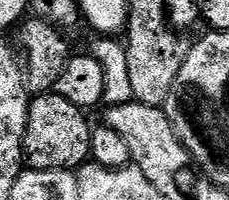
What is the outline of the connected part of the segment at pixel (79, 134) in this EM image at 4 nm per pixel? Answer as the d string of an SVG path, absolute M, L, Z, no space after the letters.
M53 90L46 94L39 94L29 103L29 118L23 139L23 159L30 170L78 170L88 163L91 155L91 133L93 124L87 121L88 113L84 109L73 106L73 102L66 101Z

